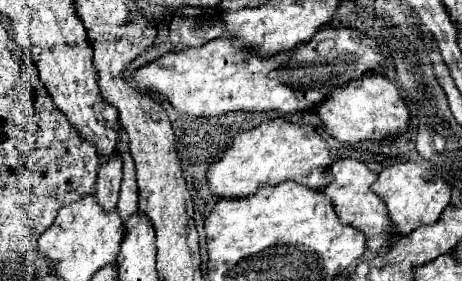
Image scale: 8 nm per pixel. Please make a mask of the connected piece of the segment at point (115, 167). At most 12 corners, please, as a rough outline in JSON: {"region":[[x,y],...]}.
{"region":[[122,158],[98,168],[96,196],[104,210],[116,208]]}

